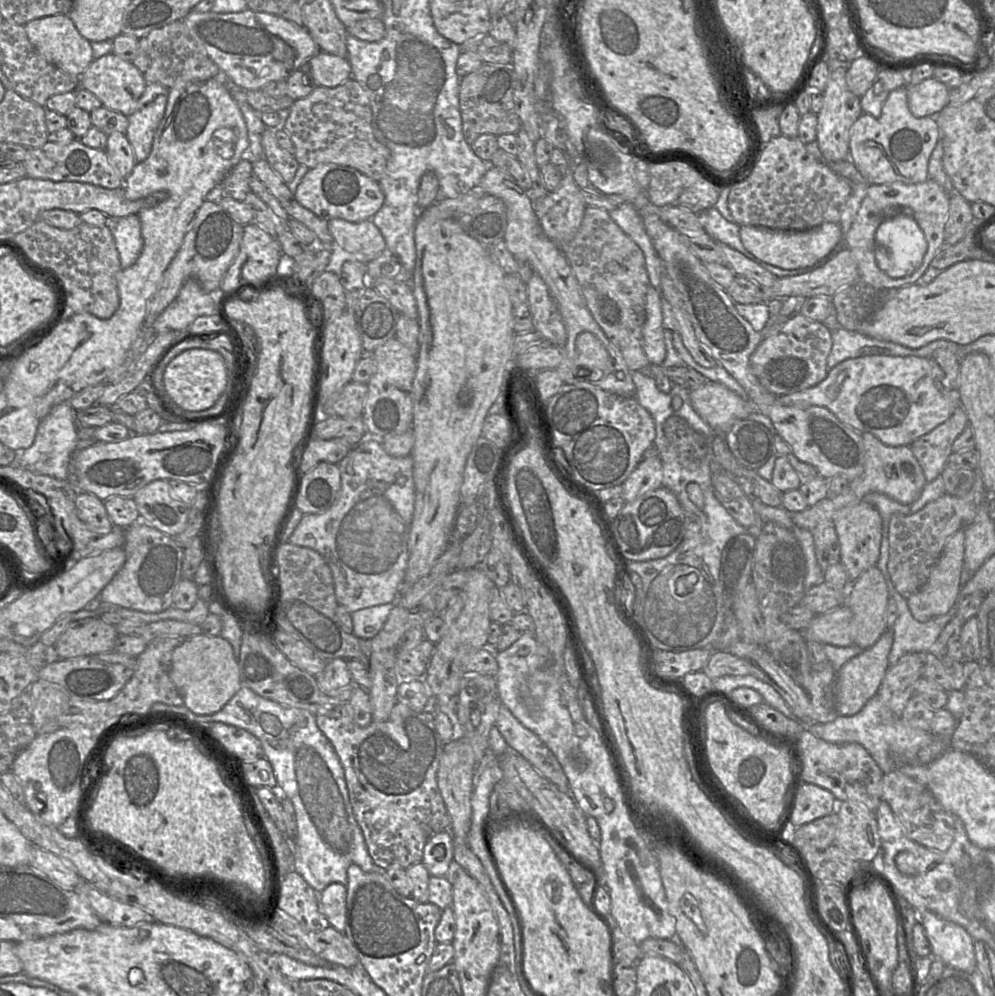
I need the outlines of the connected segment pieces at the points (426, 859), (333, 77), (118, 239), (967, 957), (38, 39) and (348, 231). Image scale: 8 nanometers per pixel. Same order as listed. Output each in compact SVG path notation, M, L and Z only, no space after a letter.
M450 831L434 834L425 844L421 862L433 877L445 876L453 861L454 842Z
M318 52L309 59L305 68L316 87L334 87L352 76L352 68L346 57L327 52Z
M128 215L108 219L108 226L119 252L122 269L131 266L138 259L143 248L141 223L138 216Z
M917 911L931 946L932 956L947 967L961 971L976 970L974 939L967 931L930 911Z
M55 14L33 19L25 25L28 39L51 64L71 75L81 75L94 60L92 43L84 38L67 14Z
M334 218L327 221L334 245L342 255L368 263L387 250L380 230L371 219L350 222Z

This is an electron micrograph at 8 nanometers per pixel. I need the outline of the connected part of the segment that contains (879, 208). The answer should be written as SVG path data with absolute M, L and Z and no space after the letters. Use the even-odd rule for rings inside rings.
M927 179L924 182L914 184L905 184L902 182L893 182L888 184L870 184L867 189L866 196L864 197L860 205L858 213L844 236L844 248L848 248L849 251L854 255L854 261L858 269L859 280L870 284L877 290L896 289L916 283L916 281L926 272L937 251L944 244L944 228L949 215L949 205L949 195L937 182L932 179ZM893 210L897 210L897 213L902 212L902 210L910 211L910 214L913 216L913 218L916 220L919 227L923 231L928 243L928 248L921 265L912 274L901 278L891 278L890 276L888 276L877 266L875 259L875 236L877 229L887 218L892 217L891 213Z

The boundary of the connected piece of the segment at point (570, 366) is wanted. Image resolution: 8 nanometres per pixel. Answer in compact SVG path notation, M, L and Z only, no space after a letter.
M495 166L485 173L480 180L479 186L487 194L495 195L506 202L509 209L508 224L503 238L506 246L521 264L522 262L528 263L543 279L556 302L567 331L567 341L563 346L564 359L555 369L564 384L587 383L617 395L634 397L636 387L632 379L632 372L627 367L620 349L605 335L587 308L581 286L572 271L563 249L544 234L534 210L534 200L529 196L528 191L518 186L512 175Z

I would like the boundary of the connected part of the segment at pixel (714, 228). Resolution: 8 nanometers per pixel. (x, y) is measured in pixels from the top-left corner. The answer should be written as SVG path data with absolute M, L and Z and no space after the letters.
M715 207L699 213L699 220L710 237L745 254L740 238L741 227L724 218Z

